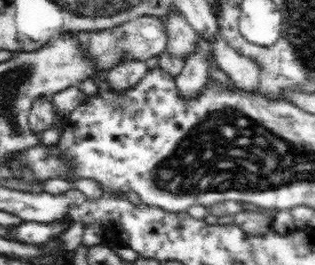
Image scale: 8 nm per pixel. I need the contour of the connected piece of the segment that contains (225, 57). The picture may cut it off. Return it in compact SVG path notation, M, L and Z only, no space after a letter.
M219 34L215 42L216 63L228 74L232 85L246 91L259 91L259 65L238 54Z

